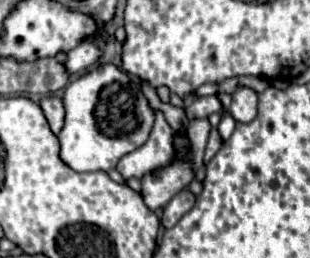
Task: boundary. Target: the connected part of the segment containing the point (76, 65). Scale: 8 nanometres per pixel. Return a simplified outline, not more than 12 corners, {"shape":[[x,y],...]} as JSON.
{"shape":[[94,42],[78,44],[66,56],[72,76],[86,72],[100,58]]}

